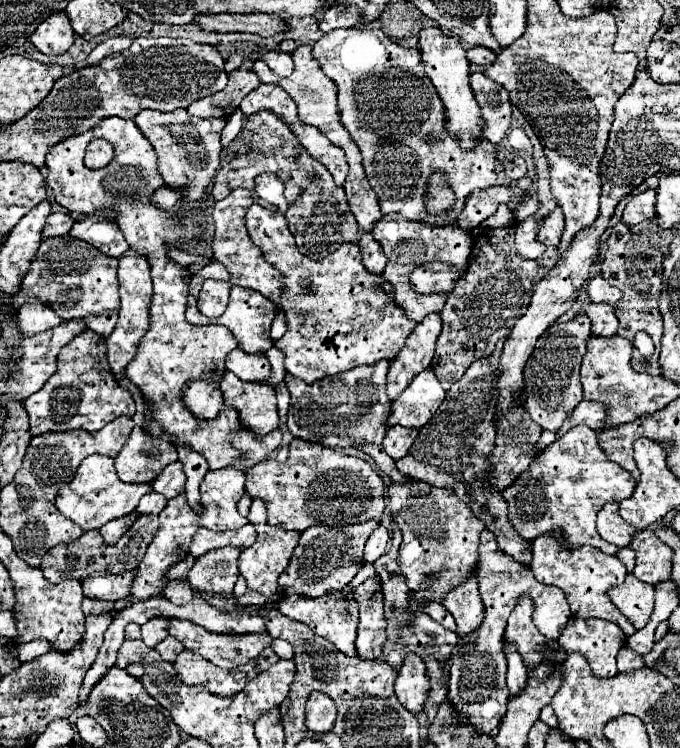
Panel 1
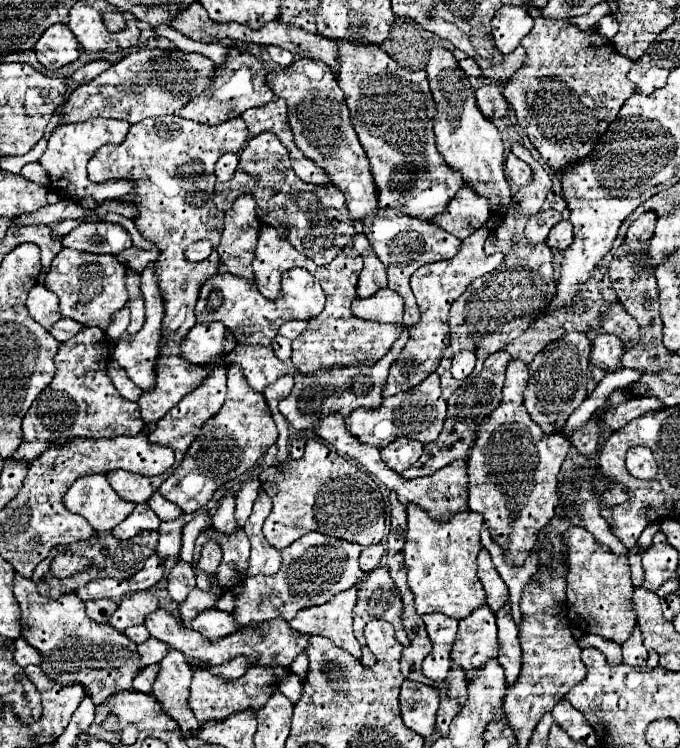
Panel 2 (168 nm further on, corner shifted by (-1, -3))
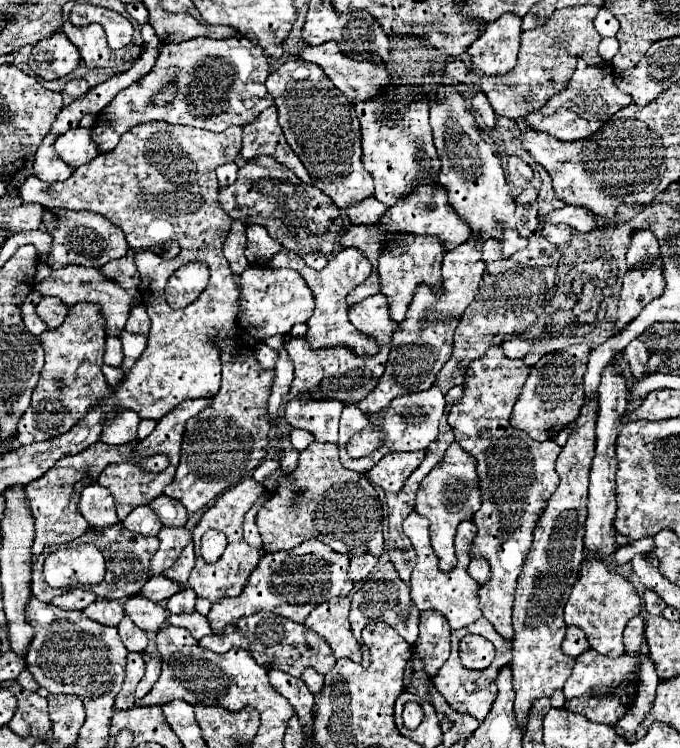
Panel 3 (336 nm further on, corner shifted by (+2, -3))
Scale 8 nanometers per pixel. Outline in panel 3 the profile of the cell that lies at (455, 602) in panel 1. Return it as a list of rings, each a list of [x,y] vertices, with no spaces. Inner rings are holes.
[[[479,618],[477,622],[473,622],[473,624],[469,624],[469,626],[459,628],[459,630],[453,632],[451,656],[449,656],[449,660],[439,668],[439,672],[433,676],[431,682],[433,682],[433,686],[445,696],[445,700],[447,700],[455,710],[467,712],[467,714],[475,716],[475,718],[481,722],[481,720],[487,716],[487,712],[489,712],[489,708],[491,708],[491,704],[493,704],[493,700],[495,700],[495,694],[497,694],[497,692],[495,692],[495,690],[497,690],[495,678],[497,678],[499,670],[501,670],[505,664],[509,664],[509,658],[511,658],[511,642],[503,640],[503,638],[493,630],[493,626],[491,626],[485,618]],[[465,634],[481,634],[483,638],[487,638],[487,640],[493,642],[497,654],[495,654],[495,660],[491,662],[489,668],[485,668],[485,670],[467,670],[467,668],[461,664],[461,658],[459,658],[459,642],[461,642],[461,638],[463,638]]]

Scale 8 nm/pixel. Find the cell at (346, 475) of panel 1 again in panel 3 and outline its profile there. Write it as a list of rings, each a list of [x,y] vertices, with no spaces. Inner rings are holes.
[[[311,442],[299,454],[297,468],[285,474],[285,480],[261,506],[257,514],[257,526],[267,552],[291,550],[309,538],[317,538],[341,554],[381,556],[381,516],[381,502],[371,480],[365,474],[343,468],[337,446]],[[293,490],[299,490],[299,500],[295,504]]]

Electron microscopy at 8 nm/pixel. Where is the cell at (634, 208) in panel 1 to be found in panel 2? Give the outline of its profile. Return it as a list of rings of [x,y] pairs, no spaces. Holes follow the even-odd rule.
[[[646,212],[642,214],[630,228],[628,228],[628,234],[626,234],[626,240],[640,240],[640,242],[646,242],[652,238],[654,234],[654,228],[656,228],[656,214],[652,212]]]

